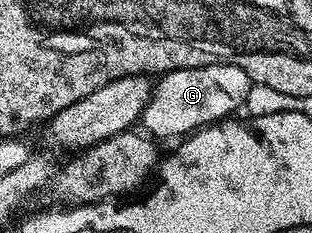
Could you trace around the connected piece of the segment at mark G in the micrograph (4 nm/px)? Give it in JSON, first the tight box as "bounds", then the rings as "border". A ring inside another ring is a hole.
{"bounds":[138,65,252,139],"border":[[[207,65],[170,71],[153,84],[150,99],[138,121],[141,126],[144,124],[143,132],[153,139],[180,139],[205,125],[214,125],[235,114],[232,112],[235,109],[237,112],[243,106],[246,91],[250,91],[251,86],[252,80],[246,71],[233,65]]]}

